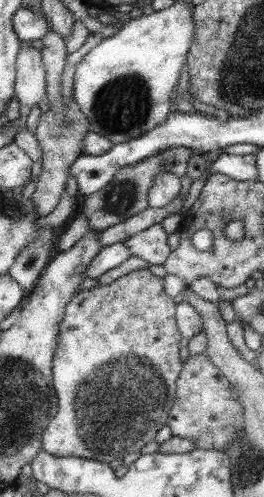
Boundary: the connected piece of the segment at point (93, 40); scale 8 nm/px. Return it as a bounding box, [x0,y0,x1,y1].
[30,33,102,216]

